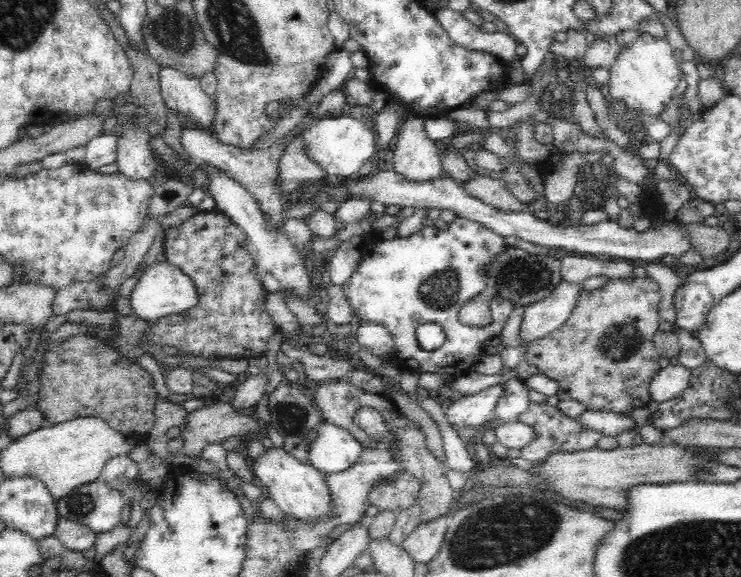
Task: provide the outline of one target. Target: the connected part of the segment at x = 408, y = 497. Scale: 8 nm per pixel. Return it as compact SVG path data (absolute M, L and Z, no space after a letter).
M400 471L372 486L369 505L378 511L398 512L412 507L419 498L421 483L412 474Z

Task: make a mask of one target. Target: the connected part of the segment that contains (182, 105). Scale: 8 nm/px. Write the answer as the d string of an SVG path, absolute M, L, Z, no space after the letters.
M158 64L160 93L168 108L190 116L198 128L208 128L213 124L216 110L211 99L202 91L200 81L183 72Z

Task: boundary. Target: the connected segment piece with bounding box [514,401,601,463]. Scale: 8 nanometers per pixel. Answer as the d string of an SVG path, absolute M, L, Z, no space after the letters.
M530 401L528 408L522 414L516 416L516 420L524 425L528 425L533 431L533 440L528 442L524 448L520 450L520 458L538 463L548 459L551 454L562 452L577 452L589 450L597 447L597 442L601 435L594 430L585 430L580 427L578 419L571 419L560 413L557 407L548 405L548 403L537 403Z

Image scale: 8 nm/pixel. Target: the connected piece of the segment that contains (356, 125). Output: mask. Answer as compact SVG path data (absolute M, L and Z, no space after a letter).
M349 115L326 116L313 122L302 132L303 148L306 156L325 170L332 179L344 179L355 175L364 160L371 158L376 151L376 134L366 126L364 119Z

